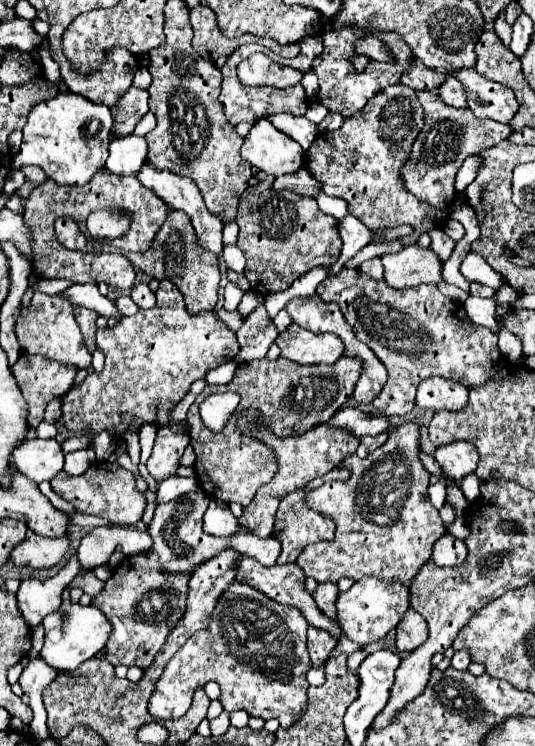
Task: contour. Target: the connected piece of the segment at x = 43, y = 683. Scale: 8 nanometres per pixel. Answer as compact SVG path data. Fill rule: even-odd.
M36 658L36 660L30 660L30 664L24 668L20 676L20 686L24 694L30 698L30 708L34 716L38 716L38 720L46 716L46 710L42 704L42 692L56 678L56 674L58 672L50 668L42 658Z

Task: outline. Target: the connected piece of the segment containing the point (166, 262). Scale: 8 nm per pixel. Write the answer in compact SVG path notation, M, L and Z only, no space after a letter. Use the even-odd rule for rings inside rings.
M170 210L166 222L158 230L150 254L146 256L146 272L154 278L168 278L172 280L186 298L186 308L190 312L204 312L214 310L218 300L218 284L220 284L220 272L218 272L218 258L206 250L202 250L196 242L194 228L190 224L190 218L182 210Z

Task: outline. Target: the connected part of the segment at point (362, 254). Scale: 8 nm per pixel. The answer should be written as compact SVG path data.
M392 240L392 242L368 242L352 260L346 262L348 268L358 268L360 262L374 258L374 256L384 256L386 254L396 254L406 246L400 240Z

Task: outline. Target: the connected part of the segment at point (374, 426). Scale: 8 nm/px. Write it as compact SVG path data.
M350 406L340 408L326 424L332 428L344 428L354 436L364 436L364 434L376 436L382 430L390 428L390 424L382 416L372 416L362 408L350 408Z

